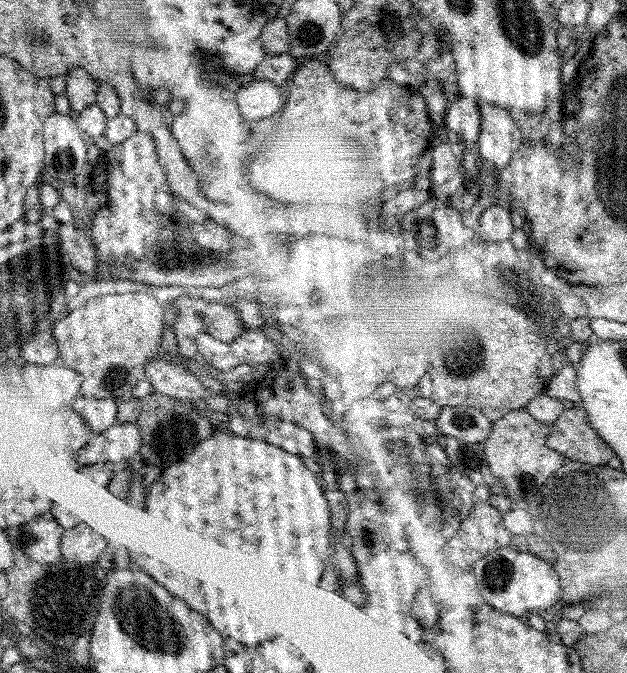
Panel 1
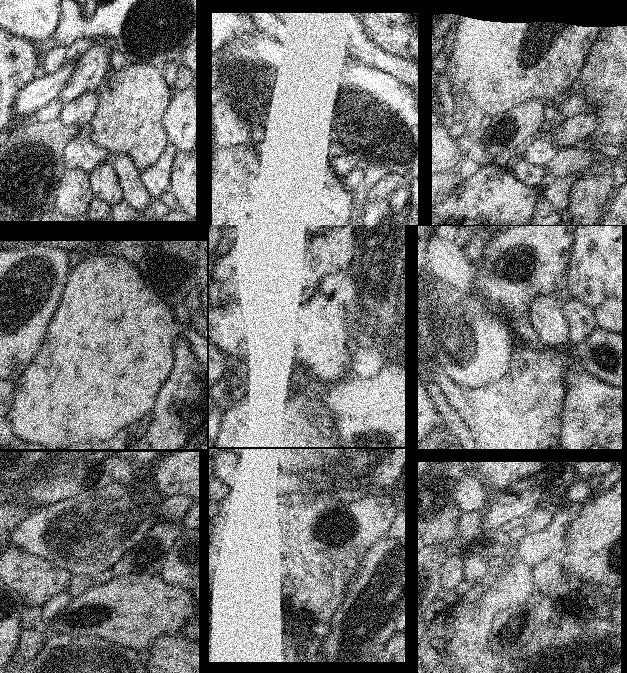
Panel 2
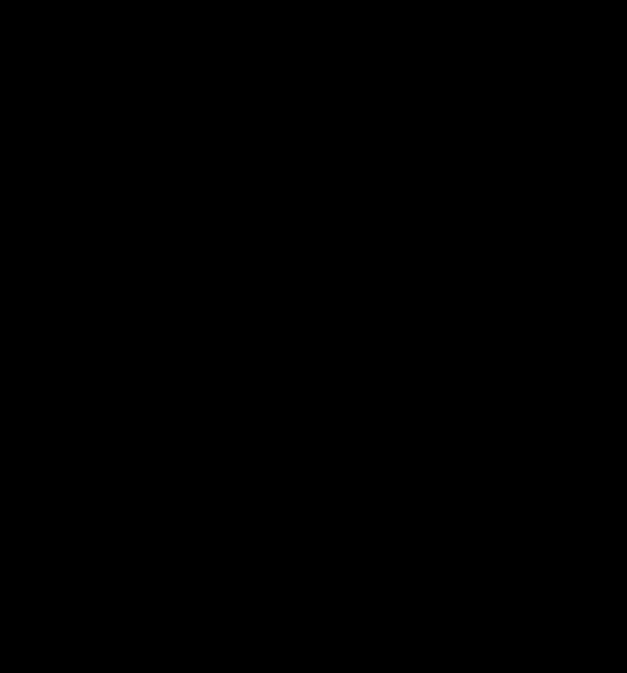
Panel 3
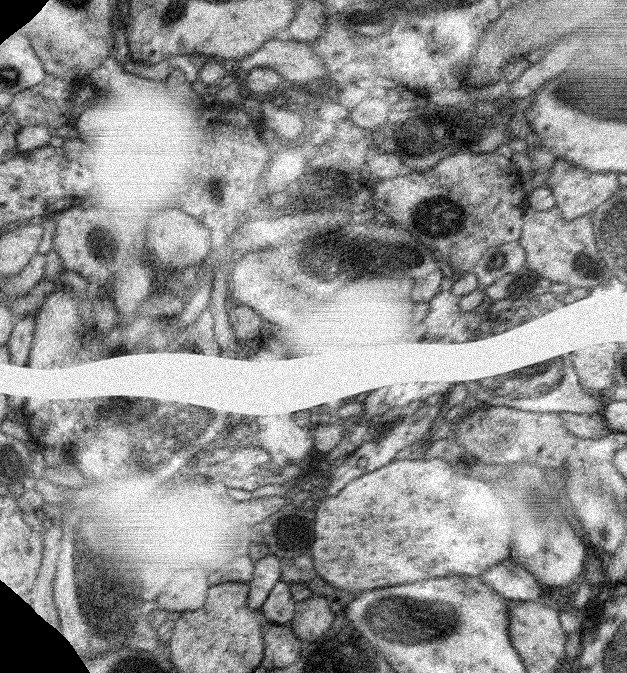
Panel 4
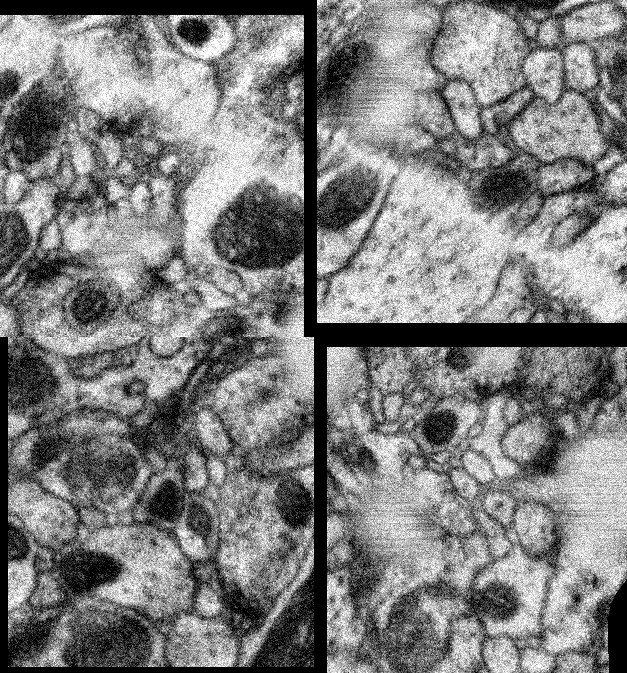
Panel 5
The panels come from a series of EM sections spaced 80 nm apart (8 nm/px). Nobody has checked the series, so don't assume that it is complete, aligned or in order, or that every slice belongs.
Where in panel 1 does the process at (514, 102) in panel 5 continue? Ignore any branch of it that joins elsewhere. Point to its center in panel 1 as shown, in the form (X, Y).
(101, 412)

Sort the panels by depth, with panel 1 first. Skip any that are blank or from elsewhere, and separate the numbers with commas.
1, 4, 2, 5

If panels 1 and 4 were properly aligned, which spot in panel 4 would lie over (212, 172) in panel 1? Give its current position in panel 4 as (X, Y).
(119, 278)

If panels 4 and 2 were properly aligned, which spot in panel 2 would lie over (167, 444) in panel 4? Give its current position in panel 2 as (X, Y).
(372, 241)

